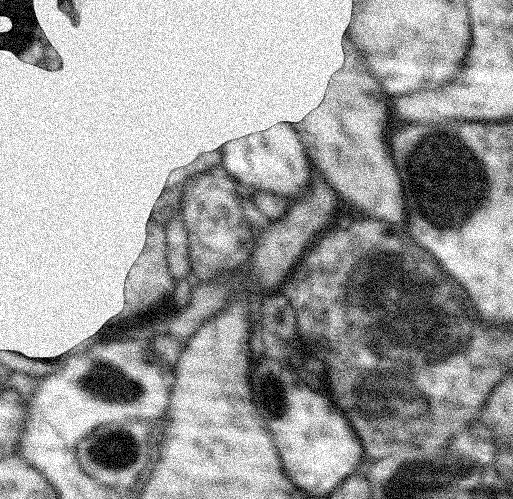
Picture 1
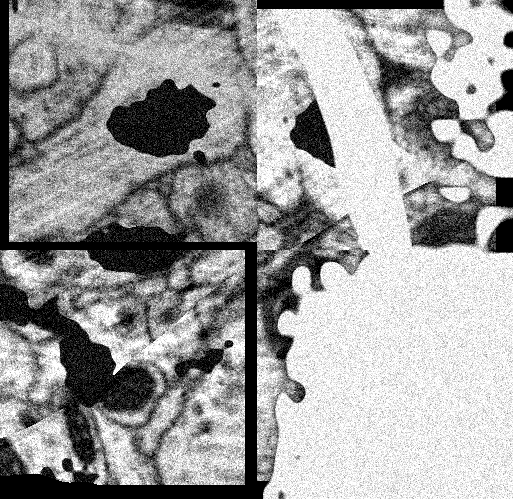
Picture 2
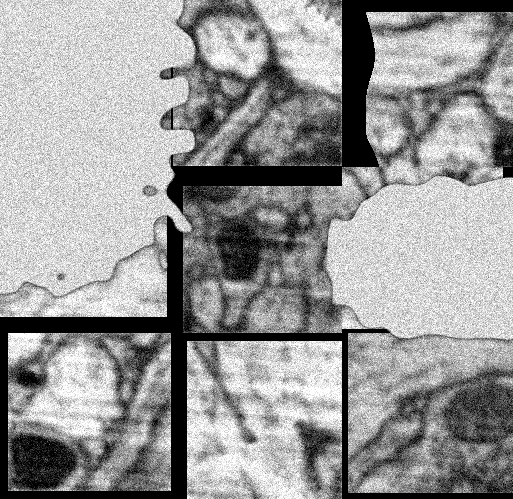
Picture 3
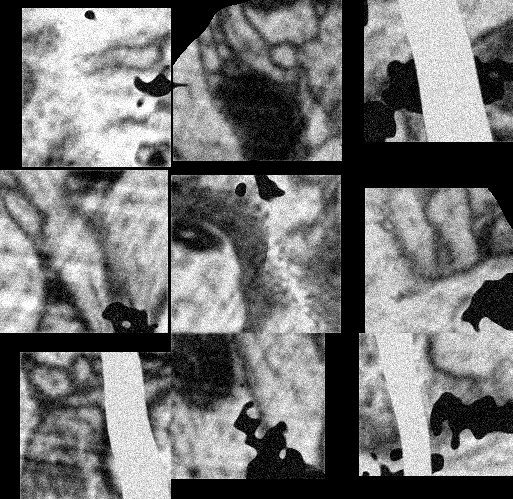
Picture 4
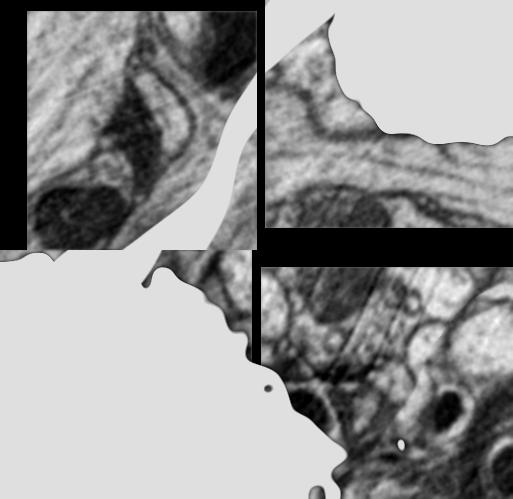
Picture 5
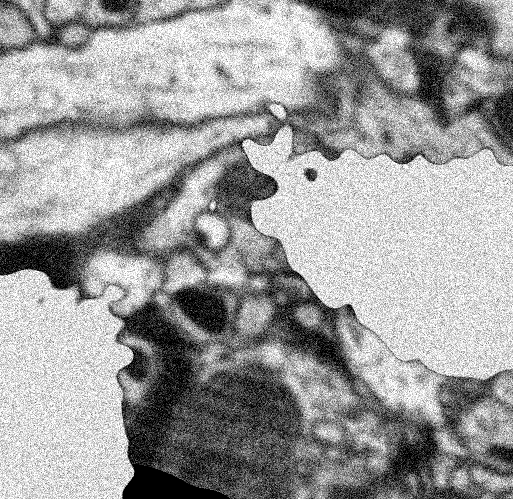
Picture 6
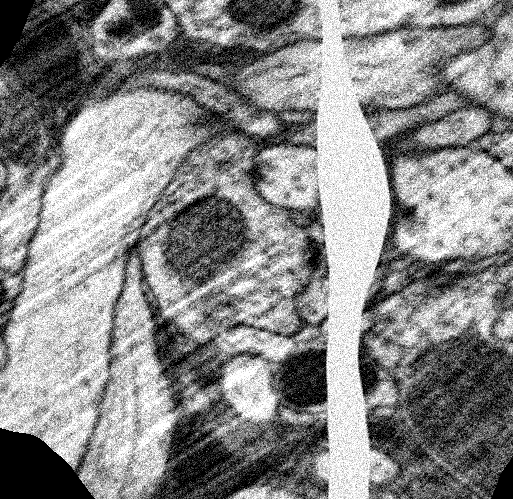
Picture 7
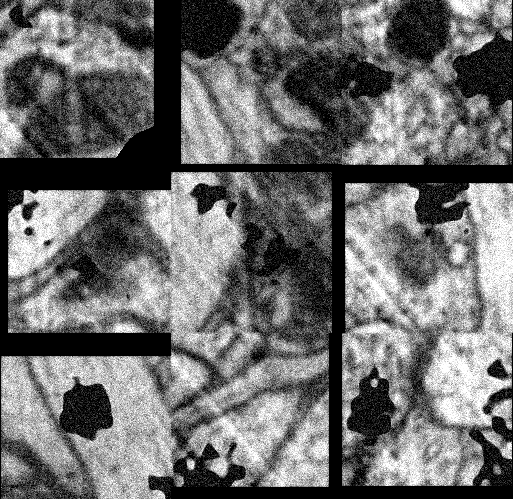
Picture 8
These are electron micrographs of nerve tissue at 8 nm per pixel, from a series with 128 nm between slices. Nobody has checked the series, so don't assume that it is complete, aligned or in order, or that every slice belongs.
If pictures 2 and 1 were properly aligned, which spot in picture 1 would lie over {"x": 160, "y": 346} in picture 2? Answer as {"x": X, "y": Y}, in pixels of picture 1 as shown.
{"x": 140, "y": 408}

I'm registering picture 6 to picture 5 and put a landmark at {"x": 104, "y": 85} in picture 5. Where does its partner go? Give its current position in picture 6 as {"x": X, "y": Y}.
{"x": 465, "y": 0}

